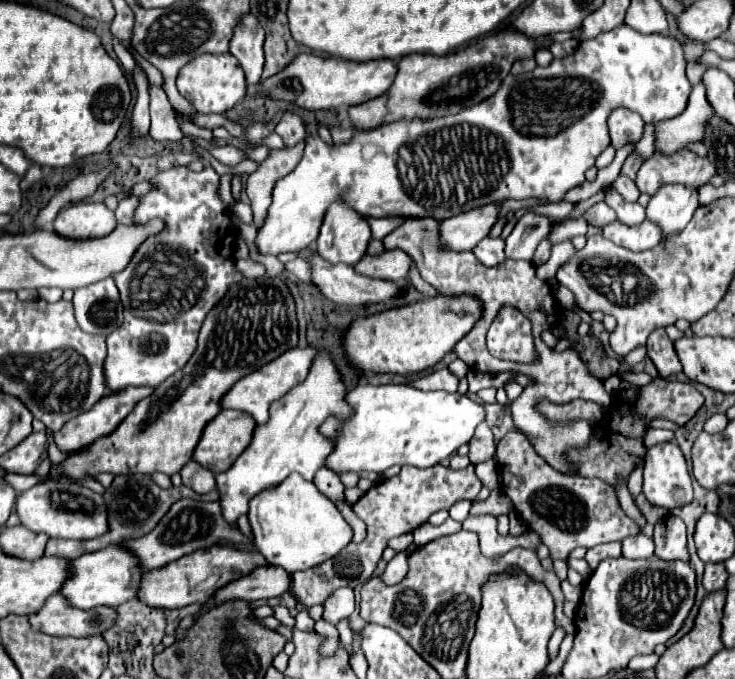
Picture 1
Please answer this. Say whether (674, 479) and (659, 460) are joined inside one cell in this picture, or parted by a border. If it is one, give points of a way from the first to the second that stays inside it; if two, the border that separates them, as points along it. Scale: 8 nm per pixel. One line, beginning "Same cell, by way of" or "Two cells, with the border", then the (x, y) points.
Same cell, by way of (671, 479)

